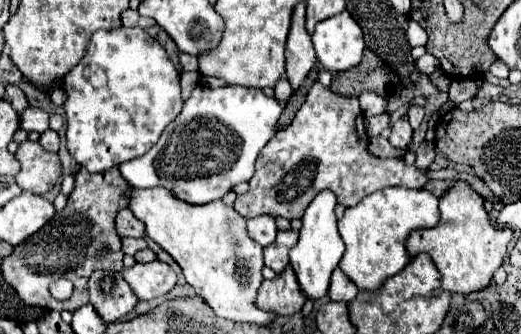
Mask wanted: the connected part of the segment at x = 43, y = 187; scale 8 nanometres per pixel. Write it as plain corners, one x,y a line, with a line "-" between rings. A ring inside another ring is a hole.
28,139
18,145
16,159
22,165
20,173
16,175
16,183
24,191
30,191
36,195
48,193
56,185
62,173
58,155
48,153
46,149
42,149
40,143
34,143

